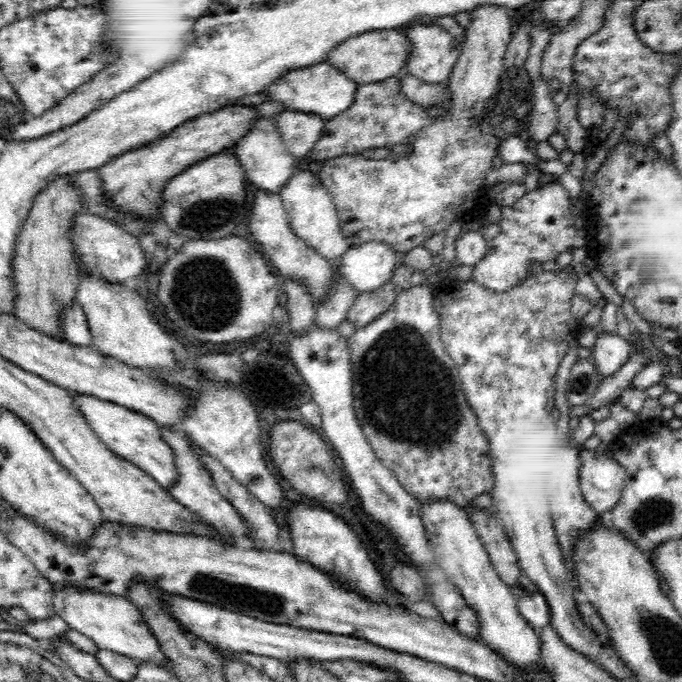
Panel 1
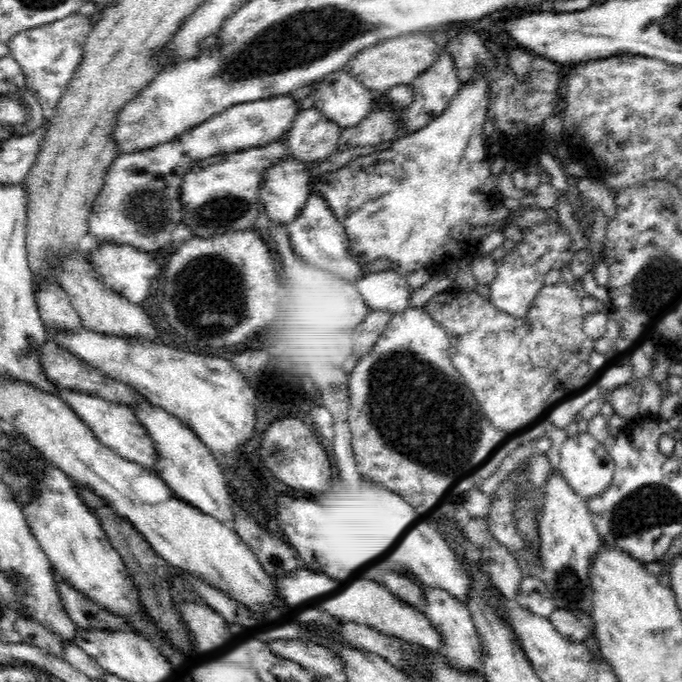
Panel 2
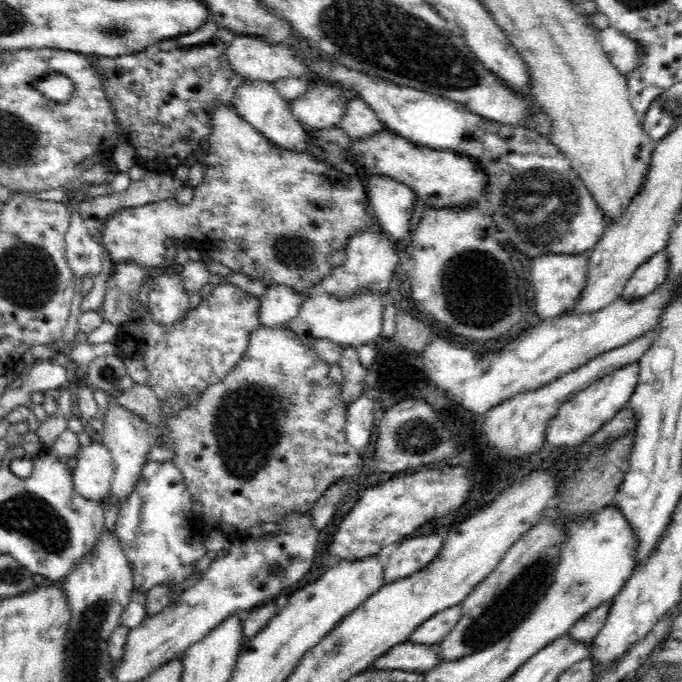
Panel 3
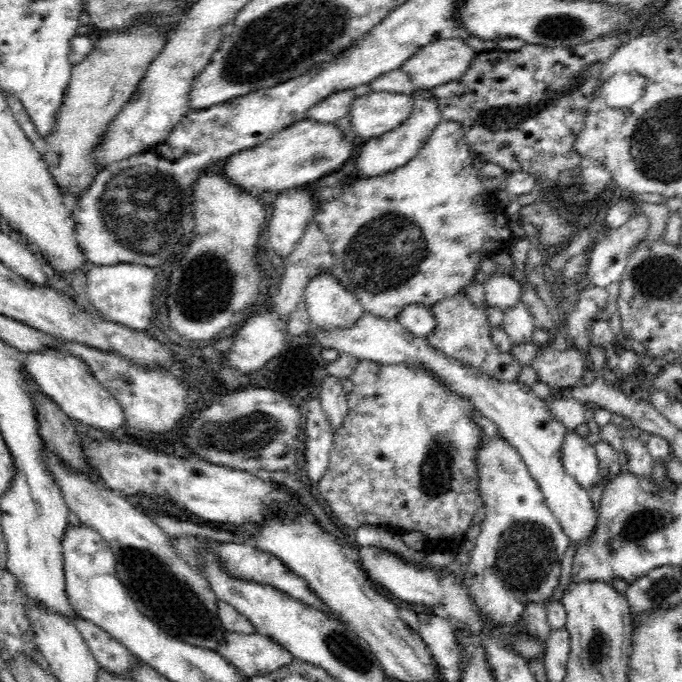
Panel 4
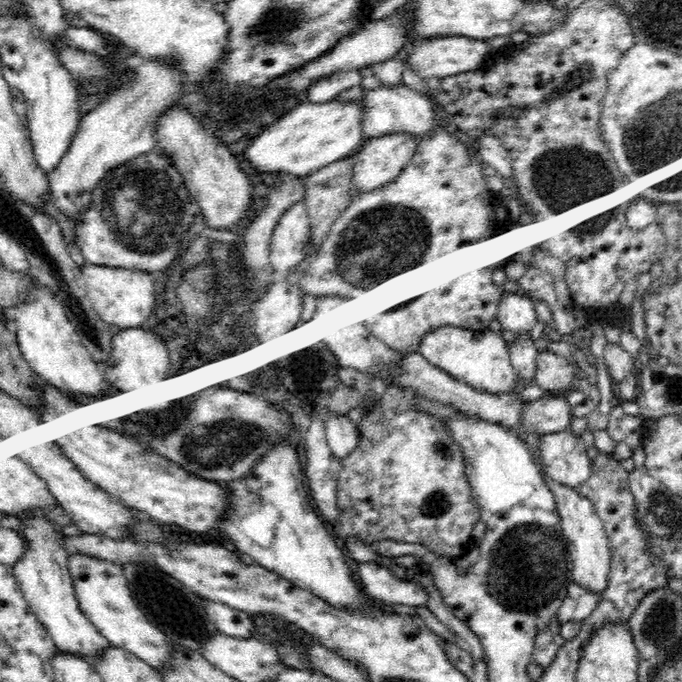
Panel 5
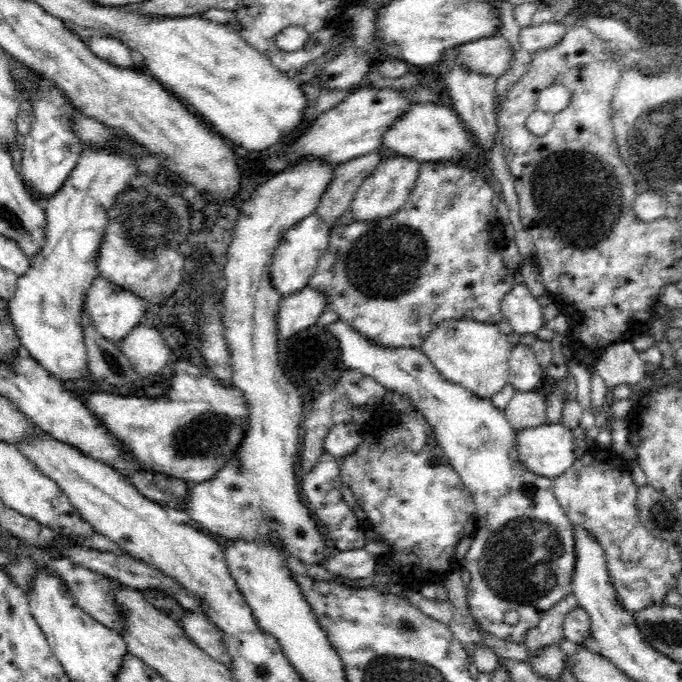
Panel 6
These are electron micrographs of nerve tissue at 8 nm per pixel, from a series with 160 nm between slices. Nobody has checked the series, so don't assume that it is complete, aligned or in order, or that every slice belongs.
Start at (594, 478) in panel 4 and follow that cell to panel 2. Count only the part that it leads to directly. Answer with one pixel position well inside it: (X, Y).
(586, 464)

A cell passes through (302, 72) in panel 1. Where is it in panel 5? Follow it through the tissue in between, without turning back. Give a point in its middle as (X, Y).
(387, 109)

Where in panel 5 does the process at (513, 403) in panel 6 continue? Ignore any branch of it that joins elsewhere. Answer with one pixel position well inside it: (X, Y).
(551, 415)

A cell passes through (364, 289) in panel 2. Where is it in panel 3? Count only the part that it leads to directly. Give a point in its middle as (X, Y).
(279, 303)

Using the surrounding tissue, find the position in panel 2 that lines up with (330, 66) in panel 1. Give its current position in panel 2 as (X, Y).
(333, 69)

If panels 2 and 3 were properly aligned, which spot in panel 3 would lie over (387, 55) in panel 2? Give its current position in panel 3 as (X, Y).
(297, 51)

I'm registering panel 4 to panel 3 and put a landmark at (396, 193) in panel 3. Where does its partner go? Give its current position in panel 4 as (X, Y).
(285, 193)

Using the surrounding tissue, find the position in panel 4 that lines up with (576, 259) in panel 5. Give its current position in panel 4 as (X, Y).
(573, 252)

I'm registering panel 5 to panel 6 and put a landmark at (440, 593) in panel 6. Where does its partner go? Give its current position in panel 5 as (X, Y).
(444, 602)

